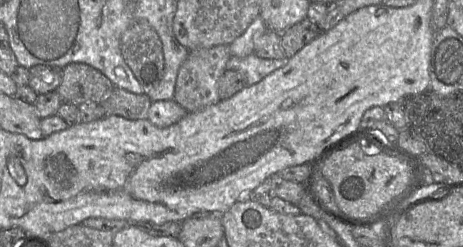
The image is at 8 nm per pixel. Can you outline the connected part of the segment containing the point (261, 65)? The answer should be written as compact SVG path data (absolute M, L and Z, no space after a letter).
M254 54L246 57L231 56L227 62L227 70L240 72L247 86L252 86L277 69L284 67L290 58L282 59L263 59Z

